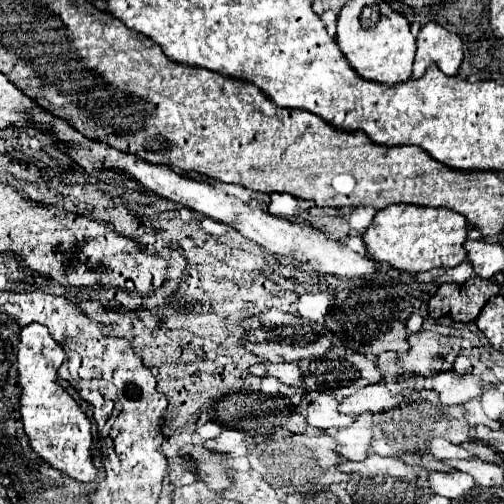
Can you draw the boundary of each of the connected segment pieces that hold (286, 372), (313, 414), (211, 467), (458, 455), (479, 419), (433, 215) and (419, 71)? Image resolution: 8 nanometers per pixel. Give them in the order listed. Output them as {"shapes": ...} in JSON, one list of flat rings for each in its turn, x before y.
{"shapes":[[[280,361,280,363,274,363,276,365,266,363,264,371,266,371,266,375,276,377,278,381,282,381,282,383,286,383,290,387,302,387,302,371,298,369,297,363,298,361]],[[320,393,310,405,306,415,308,425,322,429,322,431,336,431,342,427,348,427,352,423,352,417,342,415,338,411,338,401,330,397,328,393]],[[184,447,180,455,188,455,196,463,196,475,208,485,208,489,222,491,230,485,226,479,226,455,216,455,206,447]],[[436,437,430,441,430,445,426,447,426,453,434,455,436,459,468,459,470,453,466,449,462,449,460,445,452,445,450,441,442,439,442,437]],[[470,399,470,401,464,405,464,409,466,409,464,419,468,421,468,425,486,425,486,427,490,427,490,429,500,429,500,425,498,425,494,419,488,419,488,417,486,417,486,413,482,411,478,399]],[[390,205,386,209,380,209,372,223,366,227,362,233,362,241,366,245,366,251,374,261,388,263,400,271,408,273,420,273,428,271,434,267,456,267,466,259,466,249,464,249,464,239,466,239,466,217,452,211,452,209,436,209,436,207,418,207,418,205]],[[426,23,418,33,418,51,414,59,414,79,420,79,426,69,436,63,448,77,458,75,462,63,462,41,458,35,448,33,438,23]]]}

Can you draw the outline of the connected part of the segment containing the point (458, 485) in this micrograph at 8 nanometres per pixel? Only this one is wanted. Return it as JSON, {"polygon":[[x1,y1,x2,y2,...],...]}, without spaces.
{"polygon":[[430,471,428,485,436,495,442,495,448,499,456,499,474,489,472,477,468,477,466,473,460,473,460,471,446,471,446,473]]}

